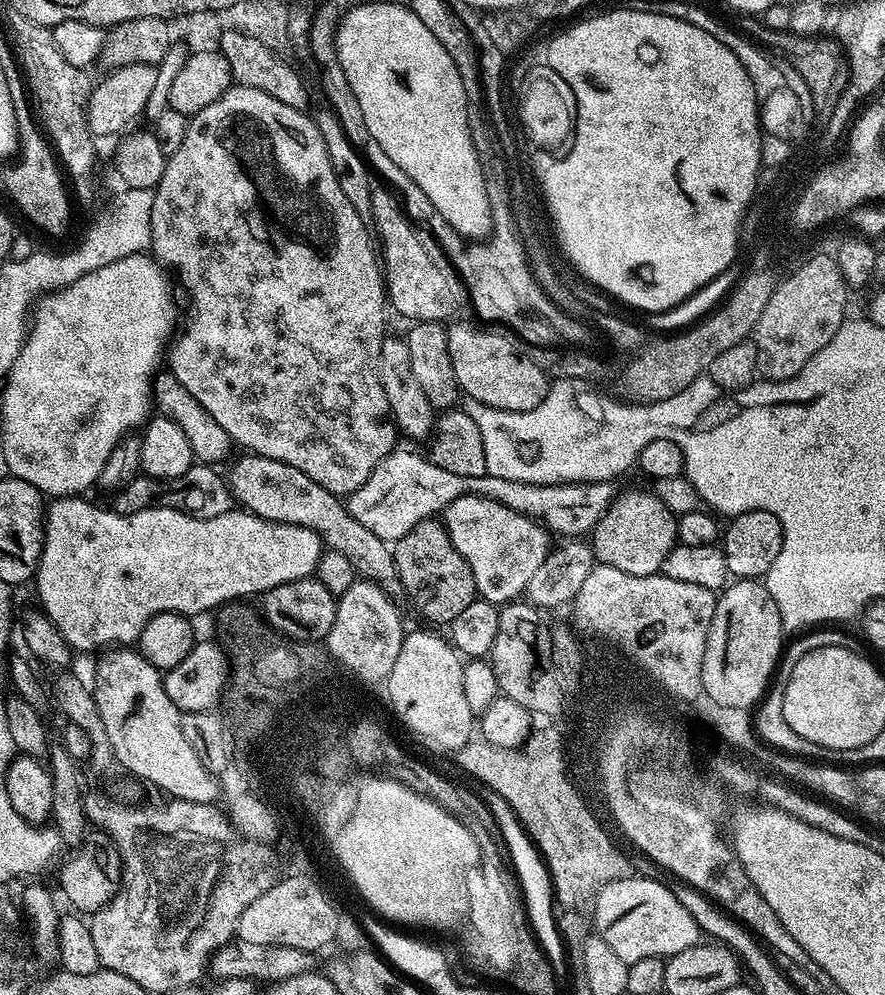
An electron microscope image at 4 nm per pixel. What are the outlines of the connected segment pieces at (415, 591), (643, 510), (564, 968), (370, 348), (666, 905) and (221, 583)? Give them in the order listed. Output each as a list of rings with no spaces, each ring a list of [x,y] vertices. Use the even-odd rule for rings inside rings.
[[[439,519],[418,522],[418,526],[410,530],[410,534],[395,541],[394,555],[399,587],[404,587],[413,606],[430,623],[446,626],[451,620],[458,618],[458,614],[462,614],[462,610],[466,610],[470,602],[478,599],[474,574],[466,558],[462,558],[462,554],[454,550],[454,542],[450,542],[450,534]]]
[[[621,491],[590,533],[595,559],[626,574],[655,576],[659,573],[662,562],[666,562],[666,554],[670,554],[678,542],[676,522],[677,517],[656,497],[655,491]]]
[[[476,784],[474,791],[489,808],[494,822],[500,827],[506,856],[512,859],[513,869],[511,868],[511,871],[514,873],[520,887],[522,905],[524,911],[527,912],[530,931],[535,936],[537,943],[540,944],[546,958],[552,964],[555,976],[557,978],[567,977],[570,972],[570,965],[565,952],[564,939],[560,936],[558,927],[558,909],[554,903],[552,875],[549,874],[548,867],[544,865],[544,860],[536,849],[536,845],[528,836],[528,831],[523,828],[520,819],[514,814],[510,802],[506,802],[506,798],[502,798],[502,794],[494,794],[494,790],[490,790],[490,786],[485,784]]]
[[[233,86],[226,94],[222,94],[222,98],[218,98],[218,102],[210,102],[210,106],[206,106],[206,110],[202,110],[198,115],[189,119],[186,138],[182,138],[182,146],[178,146],[178,150],[174,150],[174,154],[167,157],[164,173],[156,184],[154,193],[153,209],[150,210],[151,251],[154,253],[155,259],[159,260],[165,269],[176,268],[177,277],[175,276],[175,279],[178,284],[178,279],[180,279],[180,284],[184,287],[185,294],[188,295],[188,309],[185,312],[183,309],[182,312],[182,327],[175,333],[166,352],[167,371],[172,372],[174,378],[178,378],[178,382],[182,382],[182,386],[186,386],[186,390],[190,390],[190,394],[194,394],[194,398],[198,398],[202,410],[206,410],[206,414],[210,414],[210,418],[214,418],[214,422],[218,422],[218,426],[222,426],[222,430],[226,430],[233,445],[240,447],[241,444],[244,447],[241,449],[247,450],[249,453],[274,458],[278,462],[286,462],[290,466],[294,466],[294,470],[302,470],[302,474],[306,474],[306,478],[314,478],[314,482],[326,486],[326,490],[330,490],[335,496],[346,498],[354,490],[358,490],[358,486],[362,486],[362,482],[366,482],[366,478],[370,478],[370,474],[374,474],[376,467],[397,447],[398,429],[393,421],[390,406],[386,402],[386,390],[382,390],[382,382],[378,374],[378,350],[382,348],[382,342],[386,335],[386,329],[384,329],[386,289],[382,264],[378,259],[378,252],[374,247],[374,240],[370,235],[370,228],[365,217],[360,216],[358,210],[354,210],[354,206],[350,206],[346,194],[342,194],[342,186],[338,186],[338,178],[334,178],[334,166],[330,166],[330,154],[326,154],[326,142],[322,142],[322,134],[318,130],[315,119],[308,112],[299,112],[278,102],[278,98],[270,98],[270,94],[262,94],[262,90]]]
[[[633,874],[618,882],[610,882],[610,886],[604,889],[614,896],[612,914],[608,914],[606,918],[606,924],[612,928],[610,932],[602,930],[598,934],[606,938],[606,943],[614,949],[614,954],[618,954],[618,958],[622,958],[622,962],[626,962],[629,966],[635,966],[639,960],[651,961],[651,956],[669,958],[701,943],[702,933],[694,922],[690,910],[686,910],[686,906],[682,906],[682,902],[678,902],[678,898],[674,898],[674,894],[670,894],[670,890],[662,882]]]
[[[61,496],[47,505],[44,545],[34,577],[39,610],[77,653],[100,654],[117,646],[135,645],[154,614],[177,612],[196,618],[199,612],[248,598],[244,596],[256,598],[274,586],[282,586],[282,582],[313,575],[320,565],[320,535],[297,524],[270,522],[243,510],[205,520],[173,508],[143,508],[138,514],[118,514],[111,507],[99,508],[84,499],[88,498]]]

